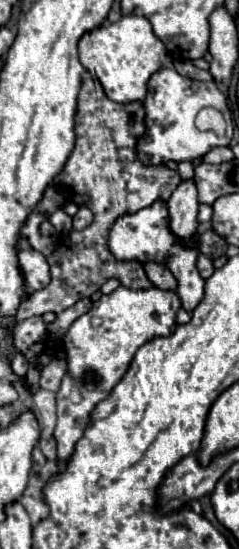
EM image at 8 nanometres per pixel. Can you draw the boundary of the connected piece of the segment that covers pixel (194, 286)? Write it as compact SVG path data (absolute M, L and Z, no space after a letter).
M156 201L150 207L134 213L134 215L124 215L116 219L114 227L110 229L110 239L108 239L110 251L116 255L116 259L136 259L140 263L144 261L158 261L168 265L168 269L174 273L178 281L178 297L182 301L182 307L192 313L194 307L200 303L204 297L204 279L200 277L196 269L196 257L198 249L186 249L182 247L176 237L170 233L168 227L168 209L166 203Z

